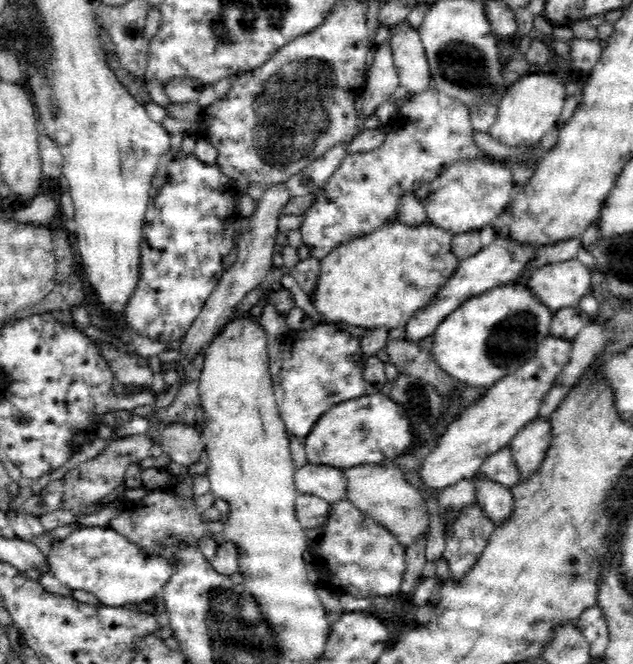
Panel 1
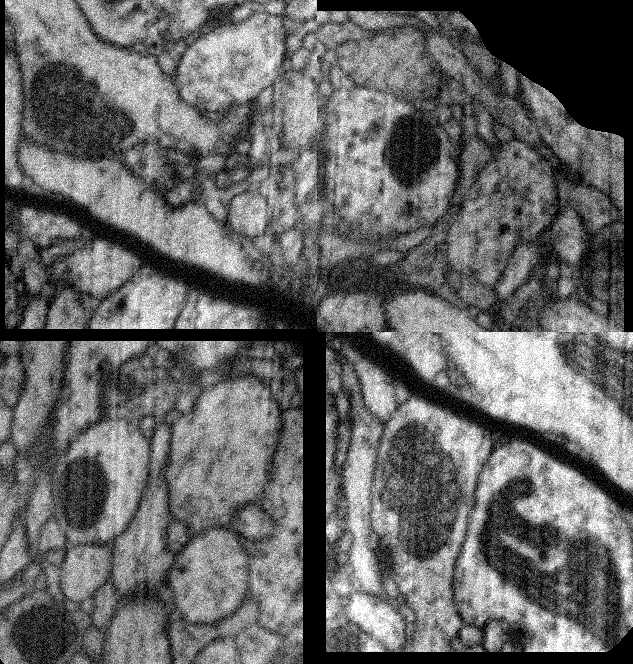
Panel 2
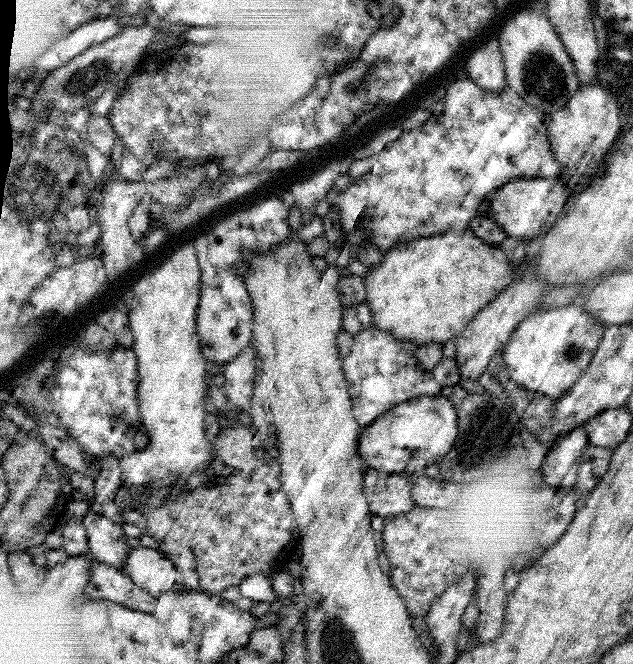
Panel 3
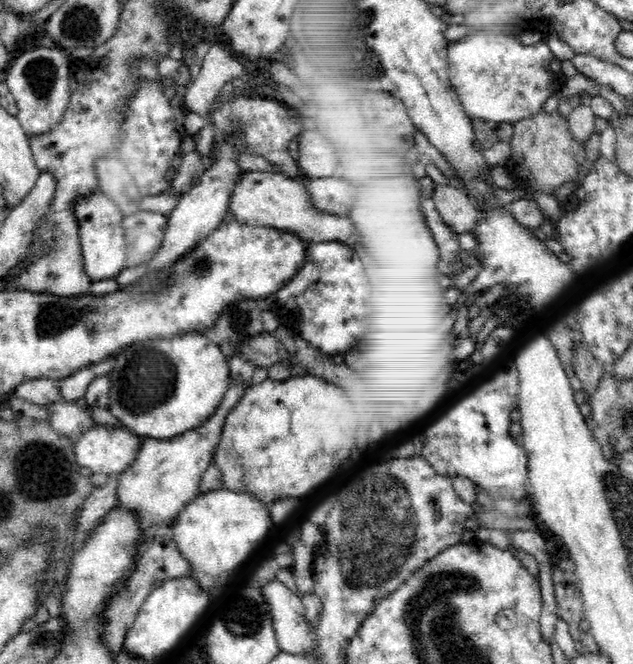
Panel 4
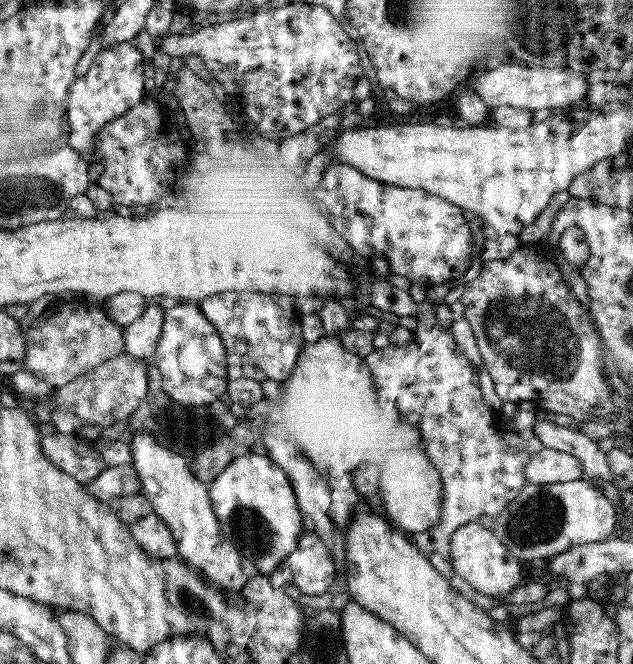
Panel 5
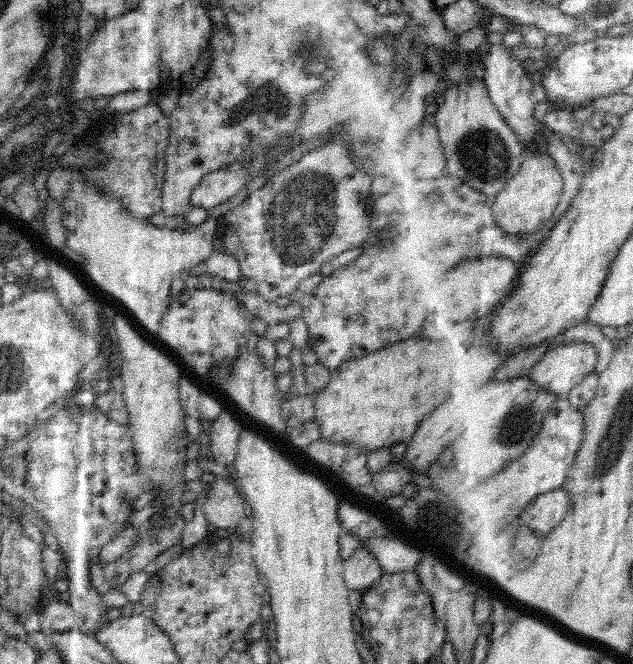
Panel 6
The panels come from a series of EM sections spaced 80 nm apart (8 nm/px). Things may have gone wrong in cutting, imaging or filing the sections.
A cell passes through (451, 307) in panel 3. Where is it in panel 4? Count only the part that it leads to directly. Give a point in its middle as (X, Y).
(284, 439)

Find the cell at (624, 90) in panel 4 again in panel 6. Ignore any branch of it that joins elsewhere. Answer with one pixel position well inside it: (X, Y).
(79, 650)

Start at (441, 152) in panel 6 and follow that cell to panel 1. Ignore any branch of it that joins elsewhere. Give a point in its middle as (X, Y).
(414, 75)

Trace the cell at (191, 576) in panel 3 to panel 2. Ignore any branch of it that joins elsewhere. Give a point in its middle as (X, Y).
(234, 62)

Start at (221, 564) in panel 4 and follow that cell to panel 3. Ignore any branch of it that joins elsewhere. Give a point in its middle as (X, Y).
(525, 210)

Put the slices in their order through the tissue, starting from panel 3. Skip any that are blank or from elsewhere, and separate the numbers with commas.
3, 6, 5, 1, 2, 4

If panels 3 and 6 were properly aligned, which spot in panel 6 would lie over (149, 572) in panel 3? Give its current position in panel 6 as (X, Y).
(135, 643)

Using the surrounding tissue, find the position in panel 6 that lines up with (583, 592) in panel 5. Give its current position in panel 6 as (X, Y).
(541, 85)

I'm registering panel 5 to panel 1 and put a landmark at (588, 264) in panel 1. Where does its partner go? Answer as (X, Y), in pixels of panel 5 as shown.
(329, 600)

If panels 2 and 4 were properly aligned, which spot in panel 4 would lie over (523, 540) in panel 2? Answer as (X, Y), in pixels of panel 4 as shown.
(445, 635)

